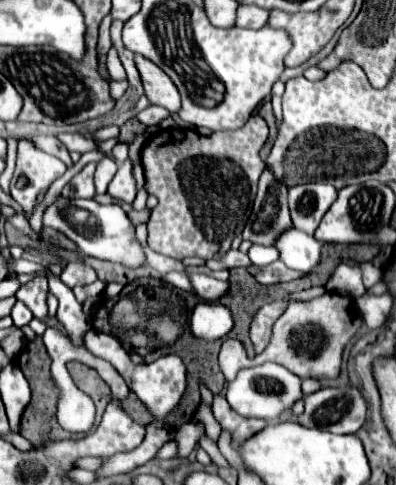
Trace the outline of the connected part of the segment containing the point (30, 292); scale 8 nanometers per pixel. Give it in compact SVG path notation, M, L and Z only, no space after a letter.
M34 276L30 282L26 282L26 284L20 286L20 290L16 292L16 300L24 302L32 310L34 318L38 318L46 326L56 328L62 334L66 334L66 330L60 324L60 320L56 316L50 316L48 314L48 306L46 306L46 294L48 294L48 291L49 287L46 276Z

